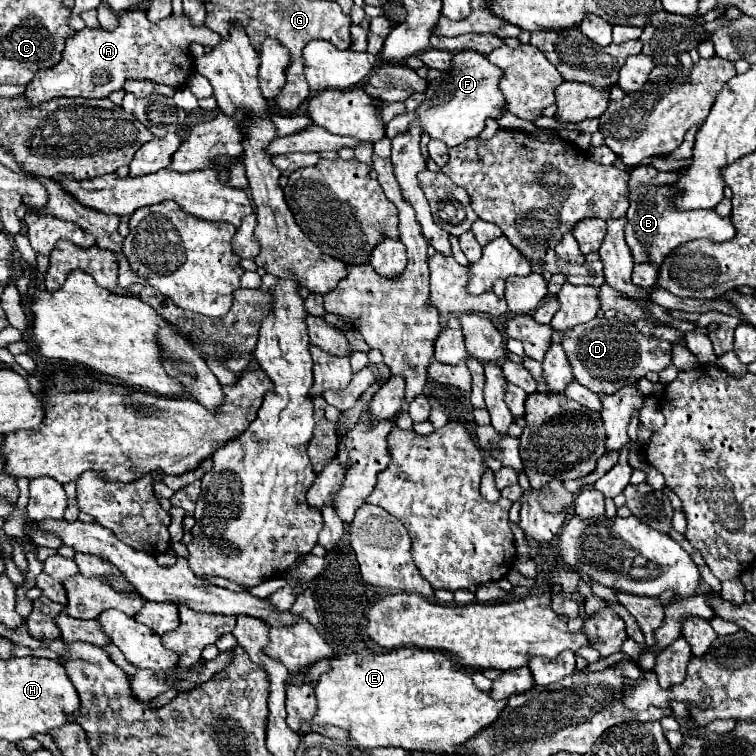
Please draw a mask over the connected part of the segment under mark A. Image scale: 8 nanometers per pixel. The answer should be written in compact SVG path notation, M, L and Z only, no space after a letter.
M144 9L124 11L124 15L118 15L118 27L114 31L86 27L74 33L62 51L62 61L52 69L38 71L28 85L26 95L32 105L54 97L100 99L122 89L126 79L146 79L178 89L192 77L194 57L190 53L190 43L213 48L220 41L217 33L205 25L192 25L186 15L170 15L160 23L152 23L148 21Z

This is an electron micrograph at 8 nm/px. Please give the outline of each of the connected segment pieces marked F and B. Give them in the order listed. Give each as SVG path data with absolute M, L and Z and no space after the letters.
M460 51L454 55L452 67L432 79L426 89L424 103L416 109L416 121L432 139L440 139L450 147L478 137L488 119L500 119L506 113L506 99L498 87L502 71L492 65L482 53Z
M638 185L636 191L632 191L630 197L630 209L628 209L628 225L624 229L626 243L632 251L632 257L636 263L656 263L660 265L664 257L678 245L692 241L692 239L710 239L716 243L730 241L736 231L730 221L730 217L720 217L714 209L700 209L700 211L676 211L672 203L668 203L668 191L672 191L672 185L666 187L648 187Z

